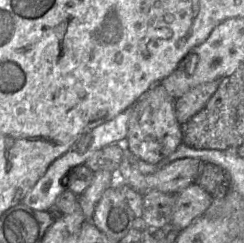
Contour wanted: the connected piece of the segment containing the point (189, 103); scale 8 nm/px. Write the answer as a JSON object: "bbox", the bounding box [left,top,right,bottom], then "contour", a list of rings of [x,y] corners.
{"bbox":[175,79,221,124],"contour":[[[221,79],[203,83],[189,90],[175,100],[176,118],[184,124],[205,107],[209,99],[216,92]]]}

